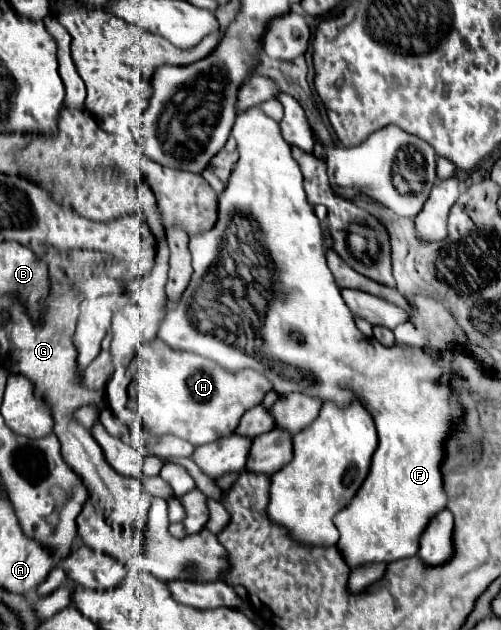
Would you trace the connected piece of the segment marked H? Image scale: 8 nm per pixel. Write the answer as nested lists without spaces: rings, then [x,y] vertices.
[[[158,337],[136,349],[136,359],[128,375],[130,385],[124,385],[124,391],[118,383],[106,383],[110,409],[120,419],[140,419],[146,431],[154,435],[176,435],[194,447],[232,435],[240,417],[260,405],[264,393],[272,389],[270,383],[252,369],[230,373],[210,359],[176,351]]]

